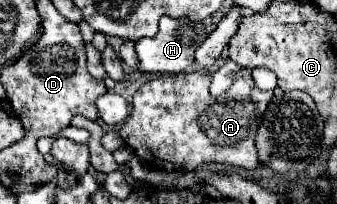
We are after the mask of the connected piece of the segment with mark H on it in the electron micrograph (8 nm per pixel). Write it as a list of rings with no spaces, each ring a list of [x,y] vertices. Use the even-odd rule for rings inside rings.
[[[163,16],[159,20],[159,32],[155,38],[141,38],[135,44],[139,54],[139,70],[141,72],[155,72],[155,74],[179,74],[193,64],[195,50],[205,40],[205,26],[201,22],[193,22],[189,18],[169,18]]]

